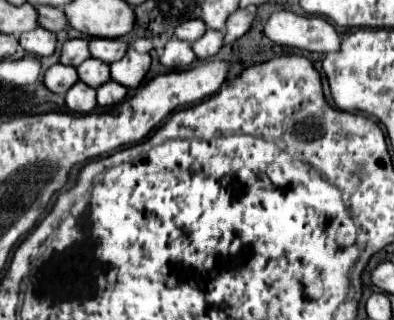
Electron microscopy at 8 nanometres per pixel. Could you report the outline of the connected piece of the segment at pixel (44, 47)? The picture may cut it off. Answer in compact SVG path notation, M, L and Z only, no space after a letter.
M36 27L32 31L26 31L20 35L20 45L32 53L32 55L38 55L38 57L44 57L44 55L52 55L54 49L56 49L56 35L52 31L46 31L42 27Z

